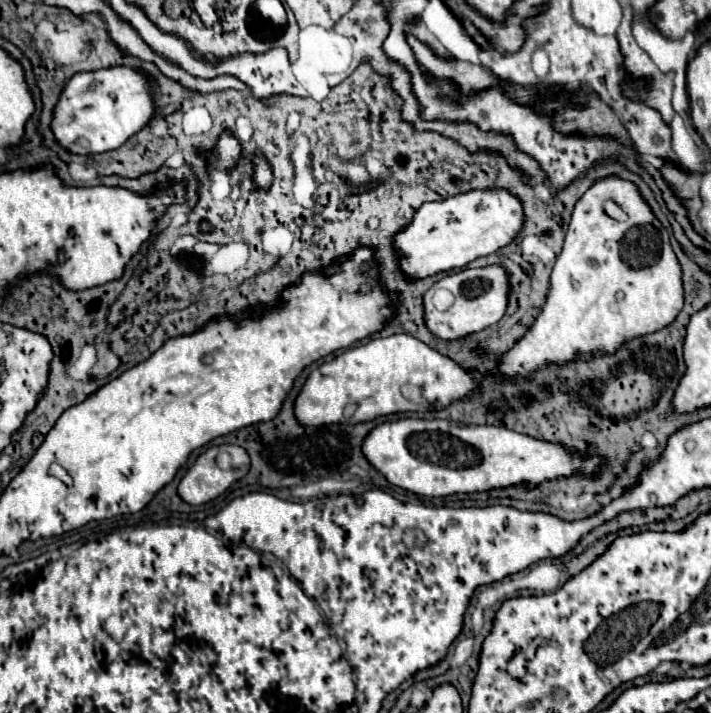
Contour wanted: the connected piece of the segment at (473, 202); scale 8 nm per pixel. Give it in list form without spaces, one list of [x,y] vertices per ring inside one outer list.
[[[506,187],[496,189],[472,189],[448,197],[446,201],[434,201],[422,205],[414,221],[394,237],[394,247],[402,251],[402,271],[412,279],[422,279],[450,269],[460,269],[476,257],[490,255],[500,247],[512,243],[524,225],[524,209],[518,195]]]

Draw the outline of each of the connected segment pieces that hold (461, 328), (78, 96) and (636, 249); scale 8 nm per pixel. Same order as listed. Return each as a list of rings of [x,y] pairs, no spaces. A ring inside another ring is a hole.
[[[494,263],[488,267],[476,267],[476,269],[462,269],[462,271],[454,271],[452,275],[446,275],[444,279],[436,281],[430,291],[424,295],[424,313],[426,313],[426,325],[428,329],[444,339],[444,341],[452,341],[452,339],[460,339],[468,333],[480,331],[488,325],[498,323],[508,307],[508,295],[510,295],[510,273],[506,271],[506,267]],[[446,289],[454,295],[454,303],[446,309],[438,309],[434,305],[434,295]]]
[[[108,67],[76,73],[54,107],[52,131],[56,139],[72,153],[104,153],[118,149],[128,137],[142,131],[156,113],[152,99],[152,81],[132,67]]]
[[[608,175],[602,181],[596,181],[578,199],[566,233],[564,249],[552,269],[550,293],[542,307],[542,313],[528,329],[528,333],[514,345],[514,349],[502,357],[502,363],[496,367],[496,373],[502,373],[506,377],[526,377],[528,373],[546,363],[566,363],[578,353],[614,353],[624,341],[638,335],[654,333],[670,325],[680,313],[682,305],[682,269],[676,253],[672,251],[670,233],[654,217],[650,205],[644,201],[634,183],[624,181],[616,175]],[[606,201],[616,203],[624,211],[624,219],[610,217],[604,211]]]

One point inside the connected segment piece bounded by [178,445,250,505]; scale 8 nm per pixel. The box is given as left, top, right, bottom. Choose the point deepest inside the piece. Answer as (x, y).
(204, 480)

